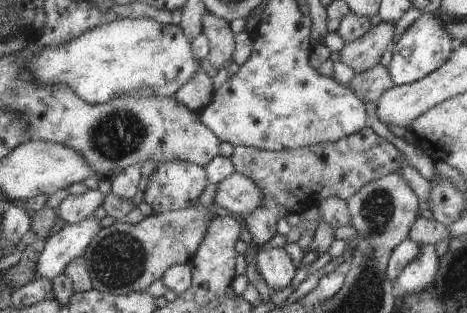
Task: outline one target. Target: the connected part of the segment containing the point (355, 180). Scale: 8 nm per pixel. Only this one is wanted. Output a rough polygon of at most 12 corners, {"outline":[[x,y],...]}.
{"outline":[[371,128],[230,161],[264,201],[243,216],[252,247],[277,221],[397,172]]}

